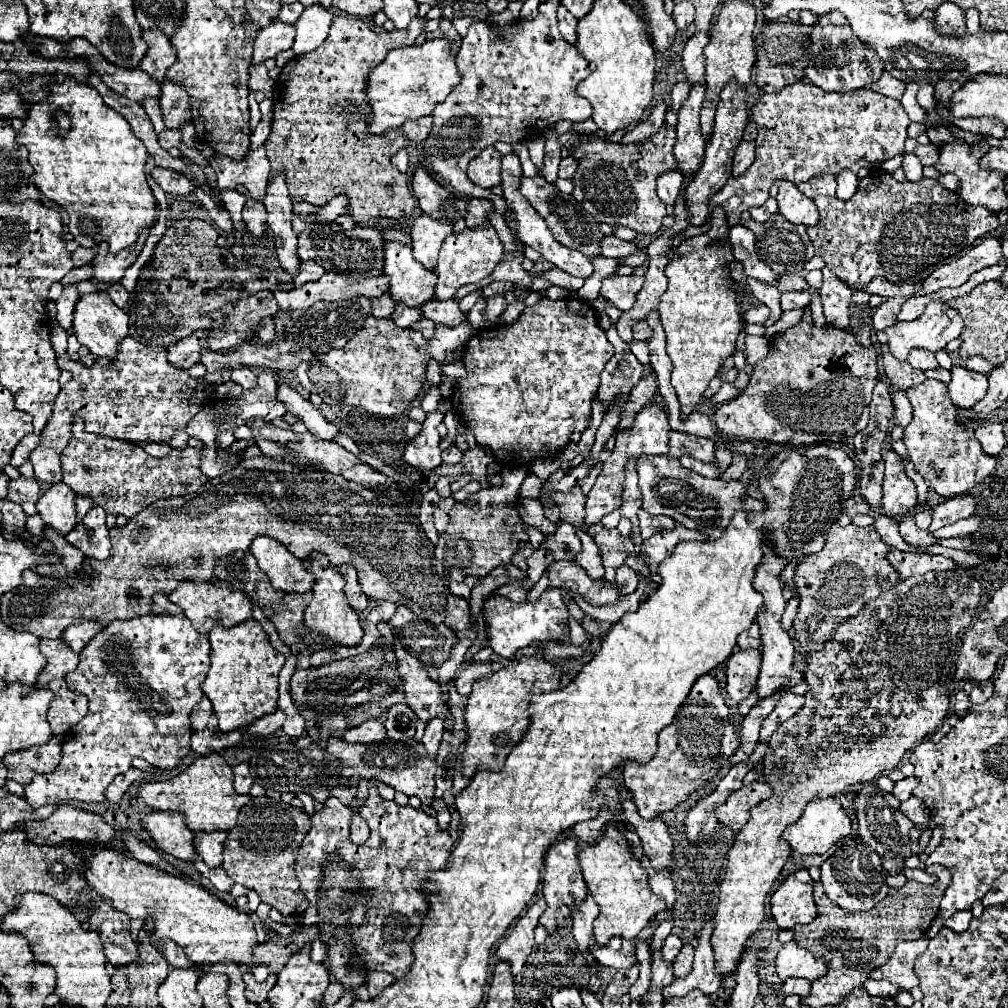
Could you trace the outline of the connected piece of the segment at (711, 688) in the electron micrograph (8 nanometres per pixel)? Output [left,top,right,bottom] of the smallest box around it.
[624,674,740,820]

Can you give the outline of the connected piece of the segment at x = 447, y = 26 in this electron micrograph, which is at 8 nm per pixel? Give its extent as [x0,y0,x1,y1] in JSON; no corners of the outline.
[440,18,460,52]

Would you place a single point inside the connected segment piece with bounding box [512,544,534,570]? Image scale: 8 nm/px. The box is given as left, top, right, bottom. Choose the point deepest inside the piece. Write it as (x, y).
(519, 560)

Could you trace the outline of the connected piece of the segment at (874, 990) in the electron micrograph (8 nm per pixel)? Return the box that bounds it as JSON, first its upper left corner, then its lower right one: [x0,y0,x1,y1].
[862,978,900,998]

